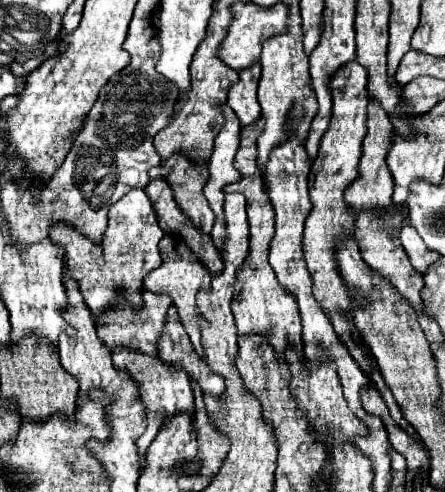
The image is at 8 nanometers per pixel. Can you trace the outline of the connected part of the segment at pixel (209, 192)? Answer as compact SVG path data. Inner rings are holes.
M221 104L221 112L225 118L225 124L215 138L213 156L209 160L209 178L207 178L203 192L215 214L215 226L211 232L211 240L217 246L217 250L223 254L223 244L225 244L225 224L223 224L225 192L223 192L223 188L227 184L239 182L239 178L241 178L241 174L233 166L233 158L235 158L235 152L239 146L241 126L239 126L239 118L235 116L233 110L229 110L227 104Z

